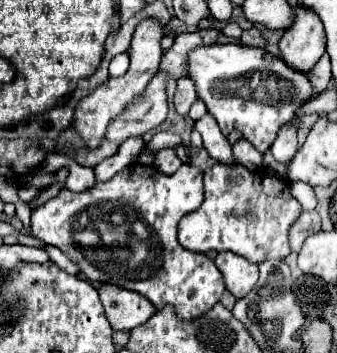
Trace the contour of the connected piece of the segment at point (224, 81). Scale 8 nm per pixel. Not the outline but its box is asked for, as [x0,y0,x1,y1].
[189,43,315,153]

